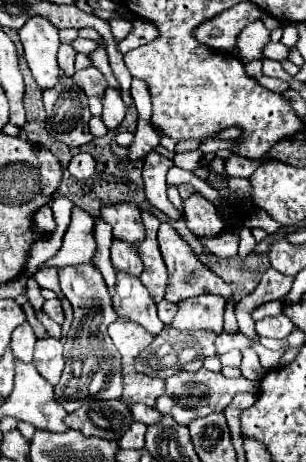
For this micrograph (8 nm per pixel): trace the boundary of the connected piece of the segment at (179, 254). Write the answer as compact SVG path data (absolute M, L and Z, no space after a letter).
M161 223L161 227L159 227L159 247L161 247L161 253L163 253L163 261L167 265L167 271L169 271L169 283L167 283L165 299L171 301L171 303L179 303L187 297L195 297L195 295L201 295L201 293L217 293L217 295L225 297L227 302L224 313L224 330L229 331L229 333L237 333L239 327L237 327L234 311L235 301L233 301L231 287L197 259L191 245L169 223Z

